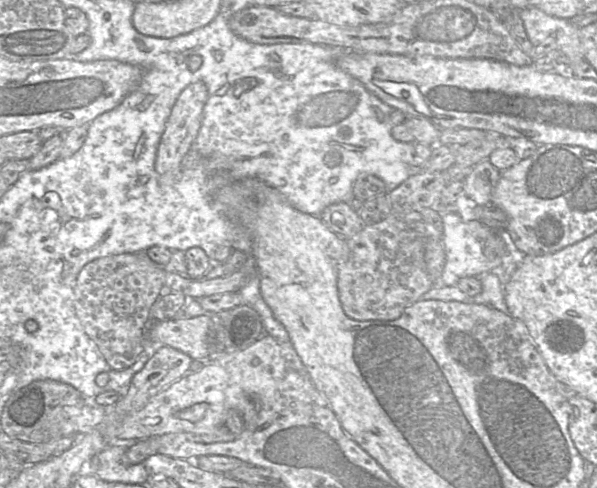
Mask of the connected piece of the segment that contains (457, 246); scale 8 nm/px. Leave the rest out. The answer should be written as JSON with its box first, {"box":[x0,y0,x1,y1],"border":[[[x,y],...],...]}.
{"box":[440,212,516,287],"border":[[[457,212],[442,214],[442,222],[442,241],[446,254],[446,263],[440,278],[440,284],[454,286],[464,277],[476,277],[481,273],[495,272],[498,273],[500,278],[502,277],[502,286],[504,287],[510,275],[516,269],[515,264],[511,261],[509,251],[507,251],[504,256],[488,259],[483,253],[483,243],[471,235],[467,230],[466,223]]]}

